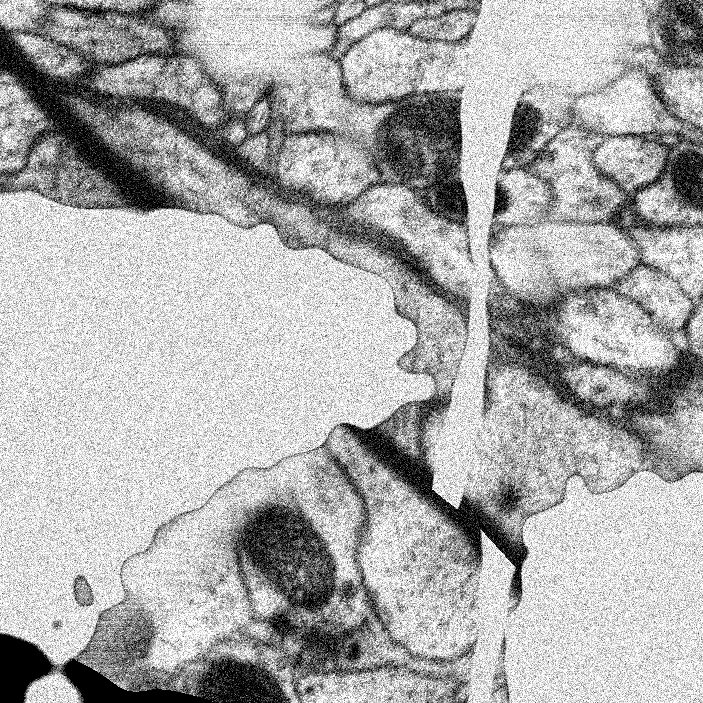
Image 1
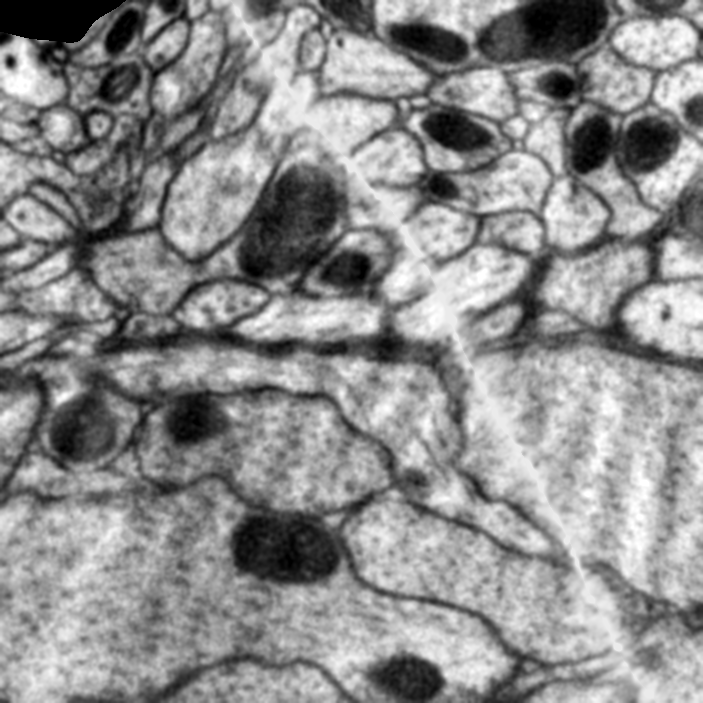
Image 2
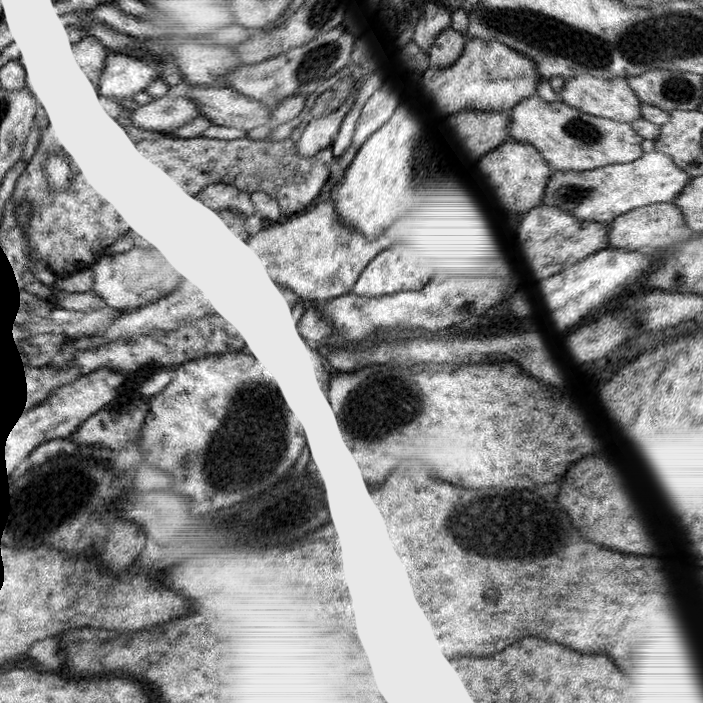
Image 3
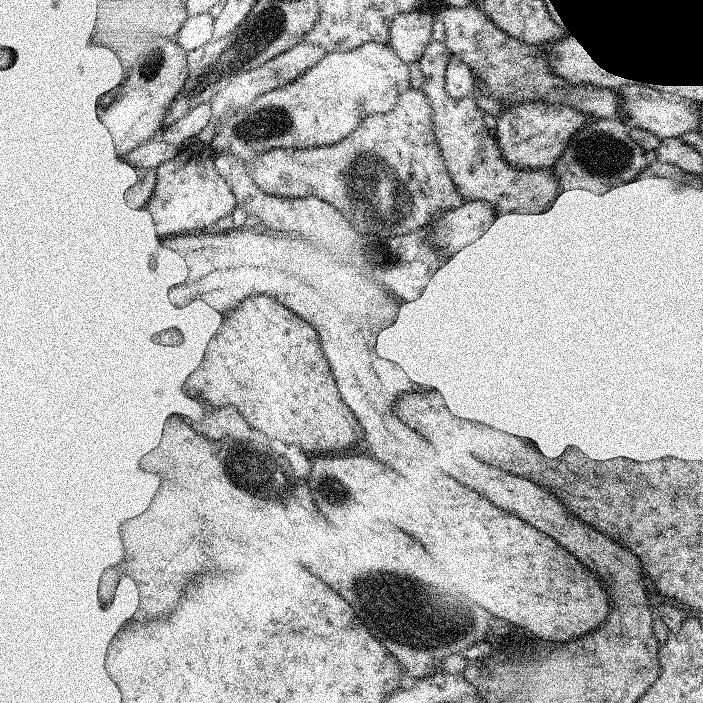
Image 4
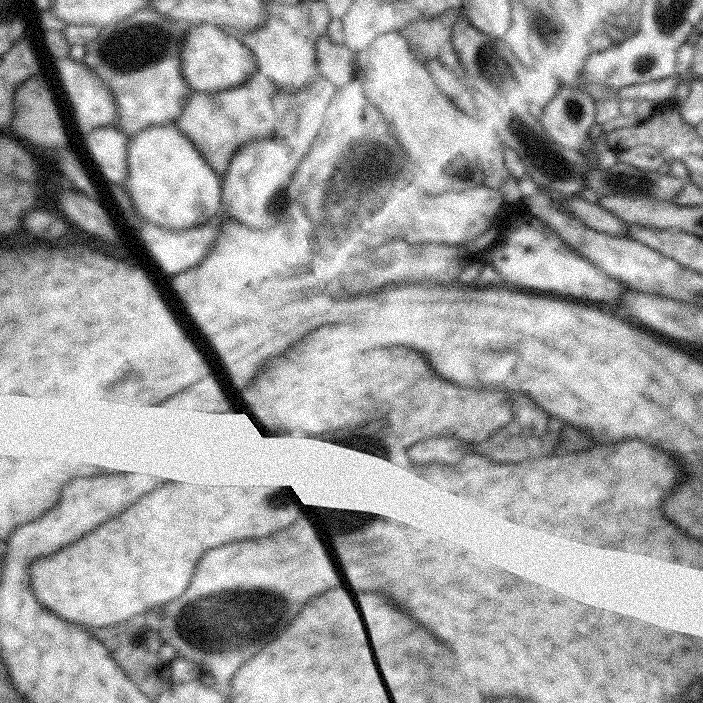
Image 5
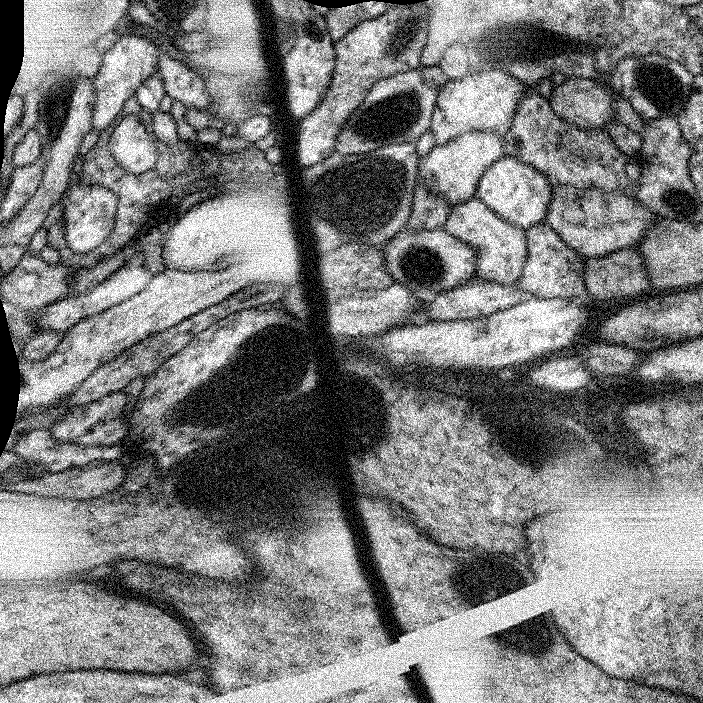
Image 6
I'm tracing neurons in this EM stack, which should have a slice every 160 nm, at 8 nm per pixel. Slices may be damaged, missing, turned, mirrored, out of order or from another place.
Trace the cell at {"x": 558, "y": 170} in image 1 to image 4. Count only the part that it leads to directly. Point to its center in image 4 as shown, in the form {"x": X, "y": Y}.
{"x": 527, "y": 196}

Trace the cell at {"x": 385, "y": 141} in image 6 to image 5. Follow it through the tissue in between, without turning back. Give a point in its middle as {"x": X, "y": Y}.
{"x": 460, "y": 96}

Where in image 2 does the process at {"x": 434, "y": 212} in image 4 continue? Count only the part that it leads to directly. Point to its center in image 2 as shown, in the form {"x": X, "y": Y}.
{"x": 140, "y": 274}

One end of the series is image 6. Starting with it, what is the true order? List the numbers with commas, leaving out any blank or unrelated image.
6, 3, 2, 1, 5, 4

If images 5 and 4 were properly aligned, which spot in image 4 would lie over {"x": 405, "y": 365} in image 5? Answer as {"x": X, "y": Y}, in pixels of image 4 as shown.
{"x": 262, "y": 321}

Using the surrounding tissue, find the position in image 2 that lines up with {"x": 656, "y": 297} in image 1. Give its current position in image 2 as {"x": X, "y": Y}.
{"x": 518, "y": 228}

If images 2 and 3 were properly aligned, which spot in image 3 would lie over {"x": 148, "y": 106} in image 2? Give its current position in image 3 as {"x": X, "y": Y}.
{"x": 352, "y": 70}

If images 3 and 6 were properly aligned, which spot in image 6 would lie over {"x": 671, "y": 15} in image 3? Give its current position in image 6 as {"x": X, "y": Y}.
{"x": 664, "y": 14}

